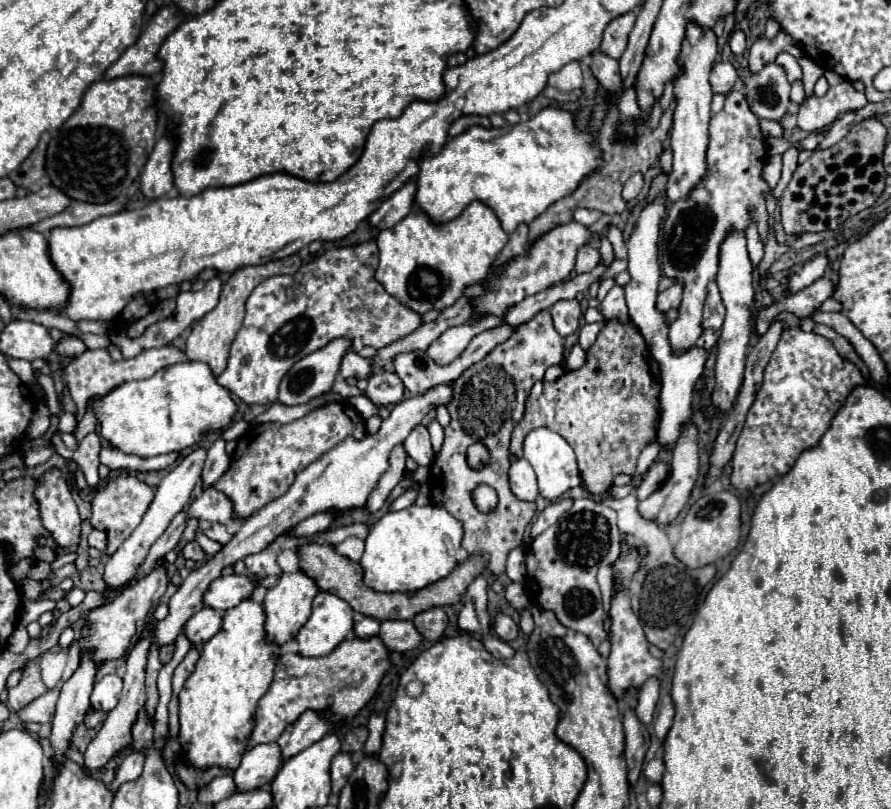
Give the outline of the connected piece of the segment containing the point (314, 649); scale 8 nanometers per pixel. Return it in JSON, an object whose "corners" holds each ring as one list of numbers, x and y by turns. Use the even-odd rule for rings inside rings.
{"corners":[[319,591,309,621,299,629,295,641,299,655,321,657,331,653,353,631,353,609,341,597]]}

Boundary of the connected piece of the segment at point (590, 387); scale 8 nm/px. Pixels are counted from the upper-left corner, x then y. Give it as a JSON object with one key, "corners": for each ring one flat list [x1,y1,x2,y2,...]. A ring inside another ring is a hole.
{"corners":[[607,321,597,341,587,351,587,361,577,371,565,371,555,381,537,381,529,393,527,409,523,419,511,433,511,455,523,457,523,439,537,427,553,427,575,451,579,473,583,479,583,487,593,495,603,495,611,489,611,481,619,473,633,475,637,457,641,449,655,437,655,421,657,415,657,383,653,383,649,375,649,349,645,345,643,335,633,323,619,325,617,321]]}

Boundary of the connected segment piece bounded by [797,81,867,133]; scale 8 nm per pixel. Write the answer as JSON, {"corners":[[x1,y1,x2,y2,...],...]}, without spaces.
{"corners":[[841,81,839,85,829,87,825,97,817,99,811,95,799,105,799,113,797,113,799,127,809,133,821,131,829,127,839,113,855,111,861,109,863,105,867,105,865,93,855,91,849,81]]}

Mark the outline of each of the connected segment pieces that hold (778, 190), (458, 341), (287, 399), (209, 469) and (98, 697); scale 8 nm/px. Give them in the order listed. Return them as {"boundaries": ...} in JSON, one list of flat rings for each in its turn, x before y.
{"boundaries":[[[789,147,785,153,783,153,783,173,781,173,781,179,777,183,777,187,773,189,773,195,775,199,779,199,779,195,783,193,783,189,787,187,787,183,791,181,791,175,797,167,797,155,799,155,799,149,797,147]],[[485,317,477,323,465,323,465,325,457,325,447,329,445,333,441,333,427,349,427,355,439,363,439,365,449,365,453,359,457,359,463,349,469,345,469,341,479,335,485,329,493,329,497,327,501,321,501,317]],[[335,339,323,349,297,361,281,381,279,403,299,405,307,403,311,397,327,393,339,371,339,361,349,349,351,341]],[[217,439,209,451,207,451,207,461,203,467,203,487,215,485,215,481,227,471,227,465,231,463,231,457,225,453,225,445,221,439]],[[105,675,99,683,95,683,95,689,91,693,91,707,95,711,109,713,115,709,121,693,121,677,119,675]]]}

